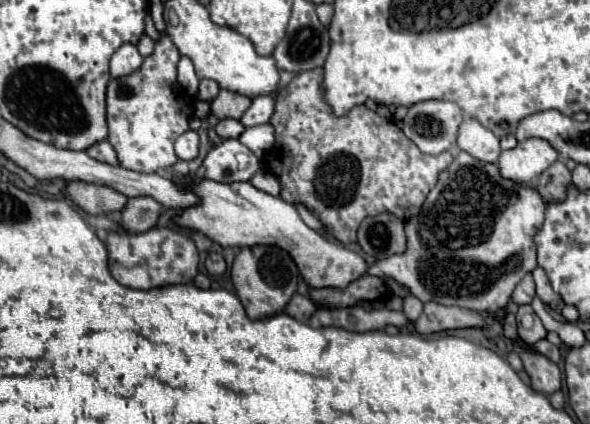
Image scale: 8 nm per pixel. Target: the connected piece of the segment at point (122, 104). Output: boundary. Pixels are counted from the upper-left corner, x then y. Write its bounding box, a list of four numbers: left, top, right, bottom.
[107,31,193,173]

